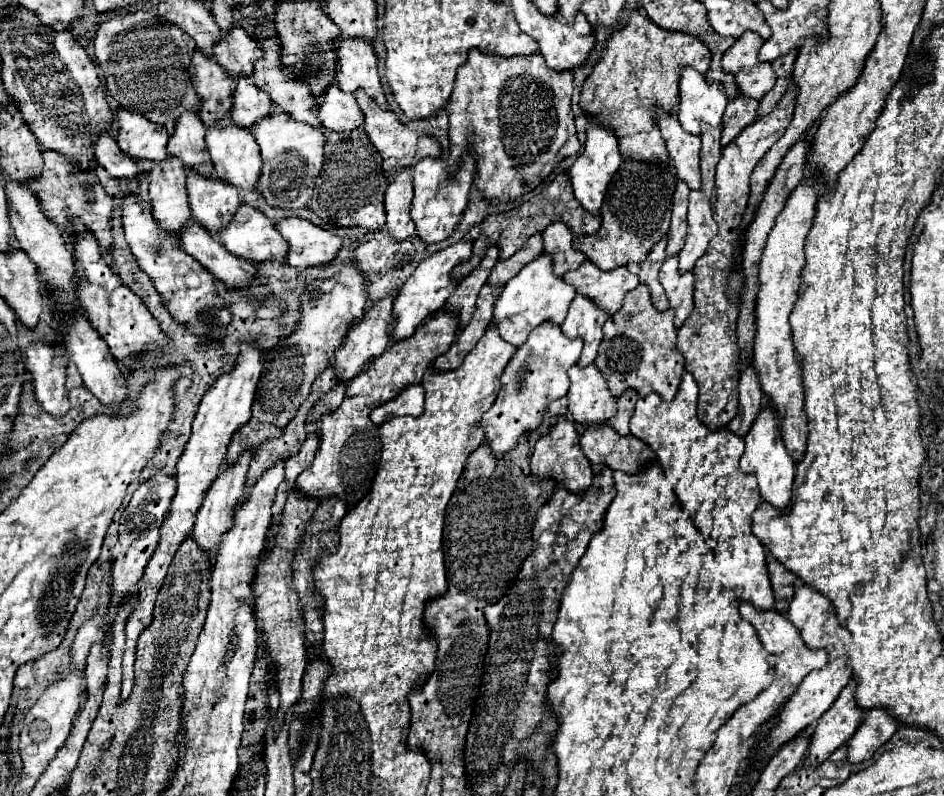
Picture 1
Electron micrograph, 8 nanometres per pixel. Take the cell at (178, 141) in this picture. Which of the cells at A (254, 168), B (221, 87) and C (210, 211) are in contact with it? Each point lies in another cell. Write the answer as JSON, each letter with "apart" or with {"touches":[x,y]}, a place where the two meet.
{"A":{"touches":[208,152]},"B":{"touches":[200,119]},"C":{"touches":[199,172]}}

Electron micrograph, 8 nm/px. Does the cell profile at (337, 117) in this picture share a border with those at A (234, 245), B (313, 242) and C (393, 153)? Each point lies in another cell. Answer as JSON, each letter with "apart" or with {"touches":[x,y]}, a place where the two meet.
{"A":"apart","B":"apart","C":{"touches":[359,107]}}

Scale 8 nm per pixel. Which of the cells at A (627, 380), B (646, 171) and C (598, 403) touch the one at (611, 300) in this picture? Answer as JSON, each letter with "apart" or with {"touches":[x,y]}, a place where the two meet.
{"A":{"touches":[623,299]},"B":{"touches":[603,268]},"C":"apart"}

